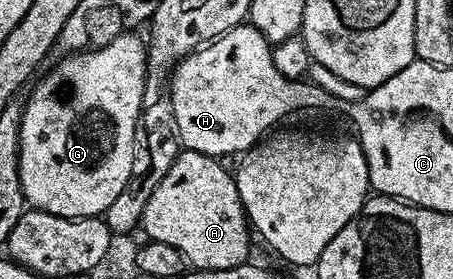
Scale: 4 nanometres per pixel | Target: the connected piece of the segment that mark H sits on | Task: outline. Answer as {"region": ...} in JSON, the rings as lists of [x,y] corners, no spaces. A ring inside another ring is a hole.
{"region":[[[243,24],[207,42],[201,50],[195,50],[175,66],[170,80],[170,99],[176,116],[178,141],[185,149],[216,159],[221,159],[222,154],[242,156],[293,110],[330,110],[336,106],[336,99],[324,88],[313,84],[301,86],[301,81],[285,78],[278,67],[276,54],[270,50],[273,50],[272,43],[257,28]]]}

